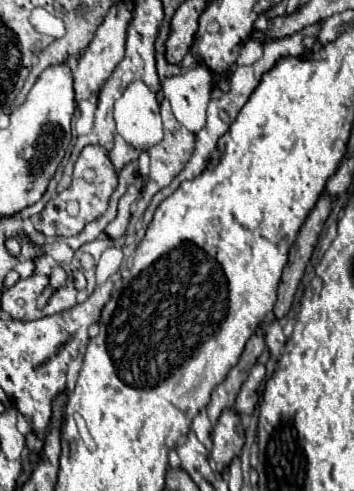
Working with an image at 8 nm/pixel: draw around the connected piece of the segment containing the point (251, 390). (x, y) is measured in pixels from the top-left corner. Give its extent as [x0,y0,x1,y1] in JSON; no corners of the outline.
[234,363,266,415]

